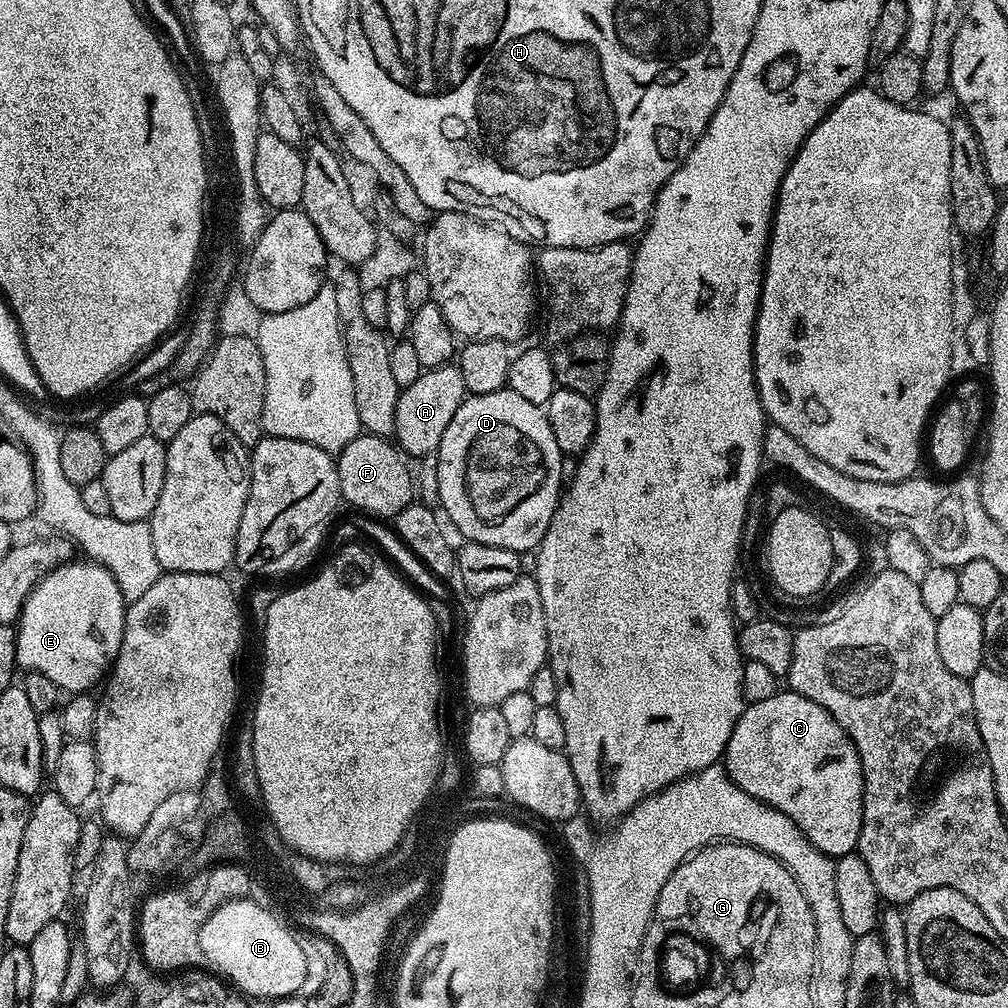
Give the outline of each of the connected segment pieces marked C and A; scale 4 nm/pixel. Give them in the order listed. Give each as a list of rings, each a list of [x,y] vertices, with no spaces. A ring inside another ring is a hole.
[[[781,690],[774,694],[774,698],[765,698],[762,702],[748,704],[734,726],[734,734],[730,734],[730,742],[724,751],[722,764],[723,767],[728,769],[728,777],[738,787],[746,790],[746,794],[750,794],[759,800],[764,800],[770,806],[774,806],[786,813],[800,827],[802,834],[806,834],[806,838],[810,838],[810,842],[814,846],[818,846],[818,850],[822,850],[833,858],[839,858],[857,851],[860,842],[860,831],[862,830],[862,806],[864,805],[864,771],[862,770],[862,762],[852,737],[844,733],[838,721],[818,702],[814,702],[810,698],[806,698],[802,694],[791,690]]]
[[[449,362],[442,368],[421,371],[420,377],[402,389],[398,398],[394,414],[396,423],[394,440],[399,451],[409,457],[410,455],[431,457],[440,447],[442,434],[446,434],[446,426],[450,426],[450,418],[454,418],[458,406],[465,398],[462,374],[455,363]]]

